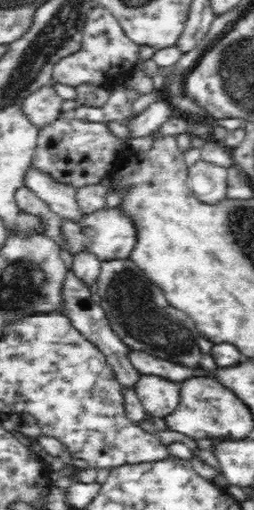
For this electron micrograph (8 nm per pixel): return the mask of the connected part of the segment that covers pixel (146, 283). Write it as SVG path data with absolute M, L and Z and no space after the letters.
M130 257L100 261L98 281L100 305L106 308L112 328L128 347L148 350L150 354L177 363L188 371L200 367L202 351L198 341L202 335L194 327L190 315L170 305L162 291Z

